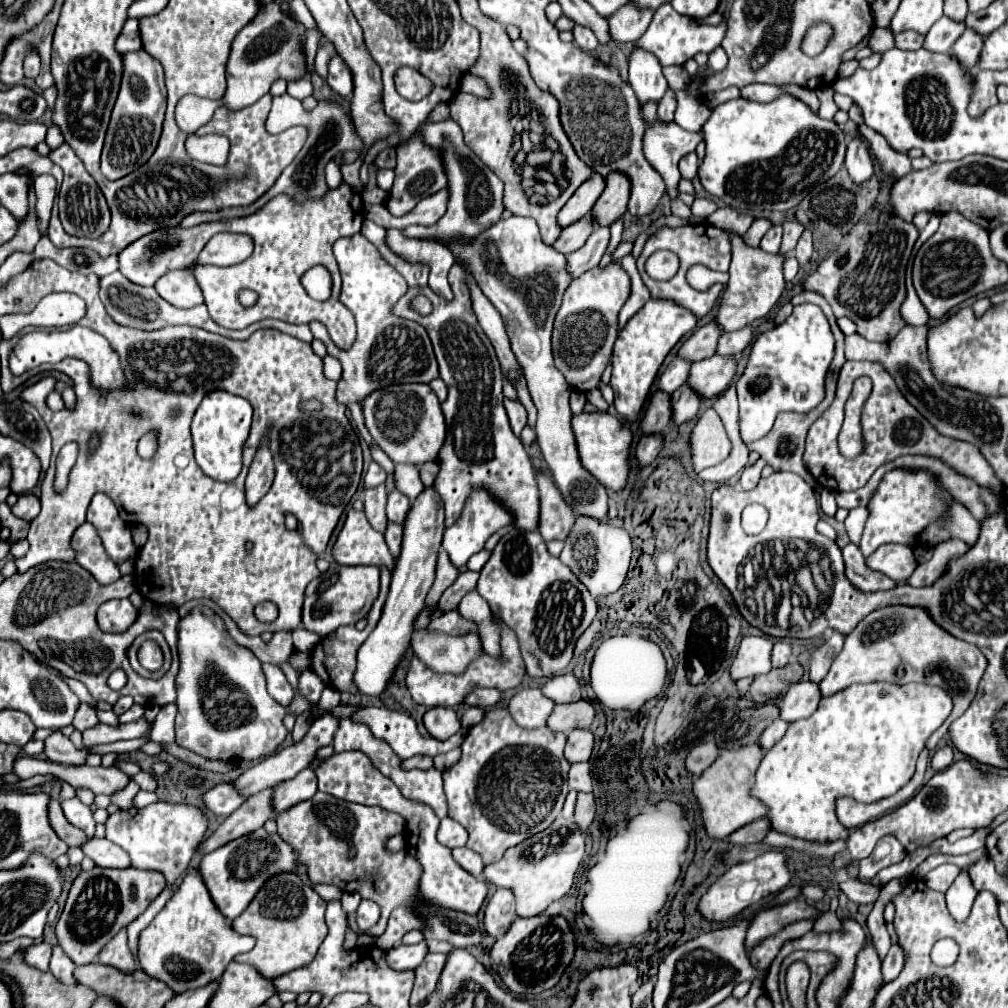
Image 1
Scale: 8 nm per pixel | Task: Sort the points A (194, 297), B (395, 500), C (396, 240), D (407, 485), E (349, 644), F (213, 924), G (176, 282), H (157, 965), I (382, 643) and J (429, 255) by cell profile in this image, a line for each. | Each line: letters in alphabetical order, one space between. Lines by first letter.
A G
B
C J
D
E
F H
I

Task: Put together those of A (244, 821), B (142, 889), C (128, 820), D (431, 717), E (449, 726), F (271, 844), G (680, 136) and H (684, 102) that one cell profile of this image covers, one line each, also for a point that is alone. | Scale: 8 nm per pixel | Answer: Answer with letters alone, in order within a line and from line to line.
A
B
C
D E
F
G
H

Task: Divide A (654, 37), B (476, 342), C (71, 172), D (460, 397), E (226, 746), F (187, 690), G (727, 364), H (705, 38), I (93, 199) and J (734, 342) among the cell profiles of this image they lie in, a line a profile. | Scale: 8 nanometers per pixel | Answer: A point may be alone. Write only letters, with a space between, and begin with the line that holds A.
A H
B D
C I
E F
G
J

